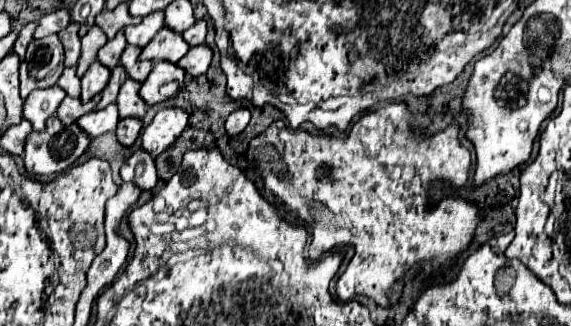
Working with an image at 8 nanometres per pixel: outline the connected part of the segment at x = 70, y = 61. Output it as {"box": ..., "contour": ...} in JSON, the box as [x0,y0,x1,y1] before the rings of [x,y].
{"box":[58,23,80,67],"contour":[[[70,23],[66,29],[62,29],[58,33],[62,45],[64,45],[64,65],[66,67],[74,67],[78,63],[80,57],[80,37],[78,37],[78,29],[80,25]]]}

